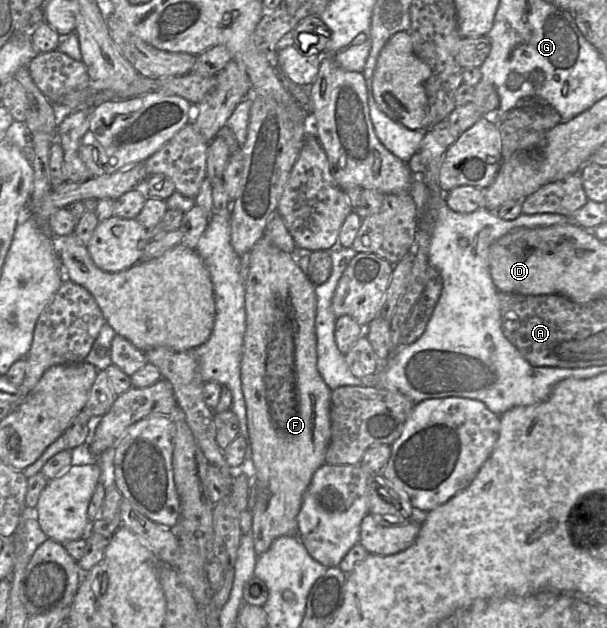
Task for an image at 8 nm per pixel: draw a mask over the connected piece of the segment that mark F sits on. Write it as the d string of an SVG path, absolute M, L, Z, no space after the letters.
M263 237L253 246L250 271L245 283L246 329L243 339L241 358L241 385L247 411L247 426L252 448L252 462L255 469L252 487L249 489L248 509L252 513L252 531L254 549L257 556L266 552L273 541L280 536L298 533L297 516L301 508L304 492L309 486L314 472L325 464L325 454L331 437L330 405L332 390L326 385L317 369L317 339L315 332L316 294L315 285L298 266L291 253L273 246Z

